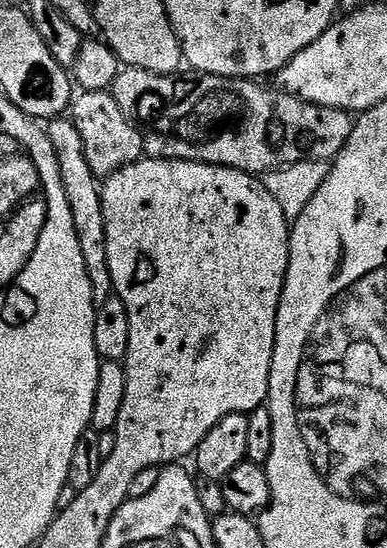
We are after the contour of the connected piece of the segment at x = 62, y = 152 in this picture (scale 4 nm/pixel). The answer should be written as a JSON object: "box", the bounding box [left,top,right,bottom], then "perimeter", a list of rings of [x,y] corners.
{"box":[46,118,114,304],"perimeter":[[[73,118],[49,120],[46,136],[52,141],[52,149],[56,153],[64,197],[68,197],[68,209],[72,209],[72,225],[76,225],[76,237],[80,241],[80,253],[84,253],[84,269],[88,269],[88,281],[92,281],[94,301],[100,304],[114,295],[112,273],[108,269],[108,229],[104,225],[100,179],[92,173],[88,157],[84,157],[84,141],[80,141],[80,129],[76,129]]]}

